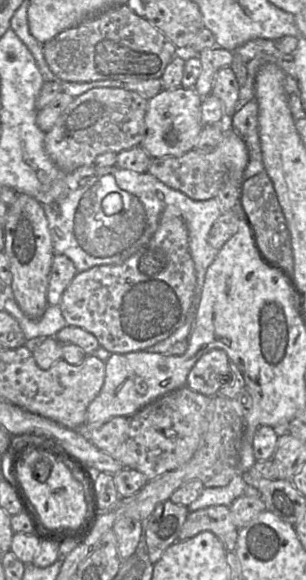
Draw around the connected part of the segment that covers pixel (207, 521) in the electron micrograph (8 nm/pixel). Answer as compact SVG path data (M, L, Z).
M210 506L188 514L178 539L187 540L203 531L209 531L217 536L227 551L234 552L238 530L231 519L229 507Z

